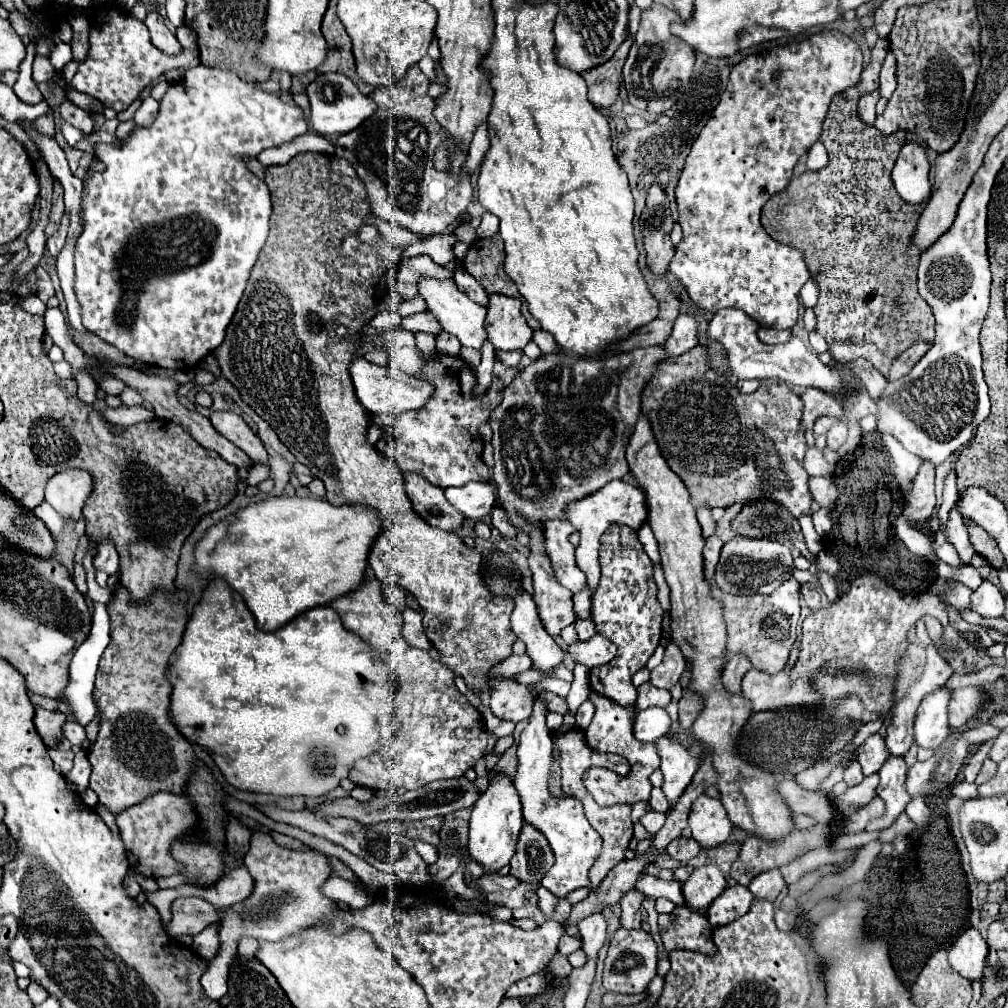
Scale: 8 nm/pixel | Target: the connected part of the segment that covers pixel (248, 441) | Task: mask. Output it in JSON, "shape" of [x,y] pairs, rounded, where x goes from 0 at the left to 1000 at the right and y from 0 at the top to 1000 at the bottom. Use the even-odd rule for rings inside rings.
{"shape":[[[212,409],[208,413],[208,419],[222,435],[226,435],[238,446],[242,446],[250,454],[250,458],[266,460],[266,450],[264,450],[260,437],[248,427],[248,423],[236,411],[232,411],[232,409]]]}

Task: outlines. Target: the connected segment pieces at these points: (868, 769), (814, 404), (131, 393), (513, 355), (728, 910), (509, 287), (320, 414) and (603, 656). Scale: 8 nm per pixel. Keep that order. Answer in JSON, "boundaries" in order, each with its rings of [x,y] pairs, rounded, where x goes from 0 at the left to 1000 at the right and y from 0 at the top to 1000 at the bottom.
{"boundaries":[[[[865,728],[855,740],[851,748],[851,756],[855,760],[857,770],[863,770],[875,762],[875,758],[883,752],[883,744],[877,738],[877,732],[873,728]]],[[[802,385],[796,391],[796,399],[798,399],[798,415],[796,415],[796,419],[798,419],[800,425],[806,425],[808,417],[812,413],[829,413],[829,415],[837,413],[835,401],[829,395],[821,393],[821,391],[817,391],[817,389],[810,387],[810,385]]],[[[125,384],[117,394],[121,398],[120,403],[123,404],[141,403],[143,398],[139,391],[129,384]]],[[[492,347],[492,357],[496,357],[500,363],[512,363],[518,355],[518,349],[498,349]]],[[[726,879],[726,881],[720,881],[706,897],[704,901],[700,903],[700,911],[702,915],[710,921],[710,919],[718,919],[718,917],[724,917],[728,915],[730,911],[738,909],[746,897],[748,889],[746,885],[740,881],[740,879]]],[[[496,232],[470,238],[460,256],[460,268],[470,274],[484,292],[510,294],[520,302],[520,294],[514,290],[508,276],[500,270],[500,244]]],[[[298,151],[294,153],[286,163],[280,163],[280,165],[268,165],[266,167],[266,173],[264,173],[264,183],[268,187],[268,192],[270,192],[270,214],[268,214],[268,234],[248,270],[248,276],[246,276],[246,282],[244,282],[244,288],[242,288],[242,294],[236,302],[236,308],[232,310],[232,315],[226,323],[226,331],[222,335],[222,339],[210,349],[212,355],[216,357],[218,361],[218,367],[220,367],[220,373],[230,379],[240,397],[258,413],[262,415],[264,419],[270,419],[268,423],[272,425],[272,429],[276,431],[276,435],[286,442],[286,446],[294,452],[296,458],[304,460],[310,468],[312,474],[317,474],[323,482],[323,496],[331,502],[337,502],[337,500],[363,500],[363,502],[369,502],[373,504],[377,510],[379,510],[379,516],[381,516],[381,528],[373,534],[371,542],[369,542],[369,548],[367,548],[367,565],[371,567],[371,571],[379,577],[379,579],[395,579],[397,583],[401,583],[403,587],[411,589],[415,599],[421,603],[421,627],[425,631],[425,635],[429,637],[431,645],[437,649],[437,657],[444,659],[444,663],[448,663],[454,671],[460,673],[462,681],[470,687],[480,687],[484,688],[484,675],[486,675],[486,663],[496,659],[498,655],[502,655],[506,649],[508,649],[508,639],[512,635],[508,623],[506,623],[506,609],[508,609],[508,603],[510,603],[510,595],[504,593],[504,591],[492,591],[488,589],[478,571],[476,571],[476,560],[478,560],[478,550],[470,544],[464,544],[456,532],[448,530],[448,528],[440,528],[437,524],[429,524],[427,520],[423,520],[409,504],[405,492],[403,492],[403,486],[401,486],[401,472],[399,468],[393,464],[393,460],[389,458],[387,452],[383,452],[381,448],[377,448],[373,442],[365,440],[363,437],[363,427],[365,427],[365,415],[367,415],[367,409],[355,399],[353,395],[353,389],[351,389],[351,381],[349,381],[349,375],[347,375],[347,363],[349,363],[349,357],[357,345],[357,335],[359,335],[359,325],[373,313],[373,304],[375,300],[379,300],[379,296],[383,294],[383,290],[391,284],[393,280],[393,272],[395,272],[395,264],[397,264],[397,258],[399,258],[399,246],[387,242],[379,232],[377,232],[377,238],[369,240],[369,242],[361,242],[357,236],[355,236],[355,230],[359,224],[363,224],[363,216],[365,214],[371,214],[369,210],[369,204],[365,200],[365,194],[363,194],[363,187],[359,183],[359,179],[355,177],[353,169],[349,167],[349,163],[341,157],[335,157],[335,155],[327,155],[327,153],[317,153],[317,151]]],[[[591,629],[581,637],[565,639],[563,647],[569,657],[579,659],[583,663],[591,663],[591,661],[603,659],[611,651],[611,641],[597,629]]]]}

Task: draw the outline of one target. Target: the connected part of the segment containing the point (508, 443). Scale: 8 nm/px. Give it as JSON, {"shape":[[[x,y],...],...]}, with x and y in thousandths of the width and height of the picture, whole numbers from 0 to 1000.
{"shape":[[[657,343],[629,345],[605,353],[603,357],[579,357],[567,349],[548,349],[530,357],[500,385],[498,399],[486,411],[486,423],[490,429],[490,480],[494,484],[494,498],[502,506],[510,524],[518,526],[526,534],[524,560],[530,575],[530,597],[534,601],[536,615],[546,631],[554,631],[558,623],[569,619],[567,589],[550,571],[546,556],[540,546],[538,520],[542,516],[560,514],[560,506],[565,498],[577,496],[599,480],[623,470],[623,458],[619,454],[621,440],[629,429],[635,411],[635,393],[641,381],[647,377],[653,361],[661,357]]]}

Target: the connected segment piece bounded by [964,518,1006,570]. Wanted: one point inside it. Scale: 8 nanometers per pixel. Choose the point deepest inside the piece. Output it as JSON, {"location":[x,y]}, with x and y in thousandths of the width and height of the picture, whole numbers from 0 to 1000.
{"location":[977,542]}

